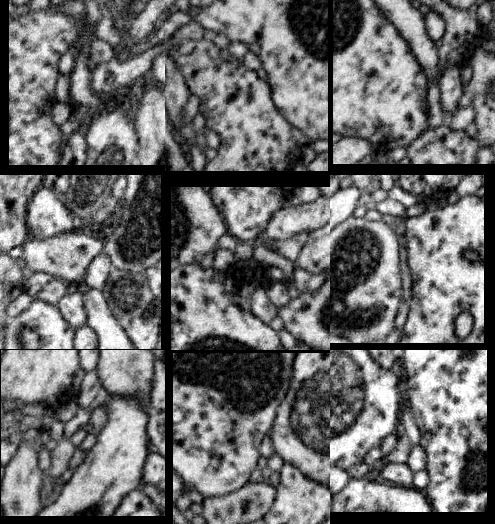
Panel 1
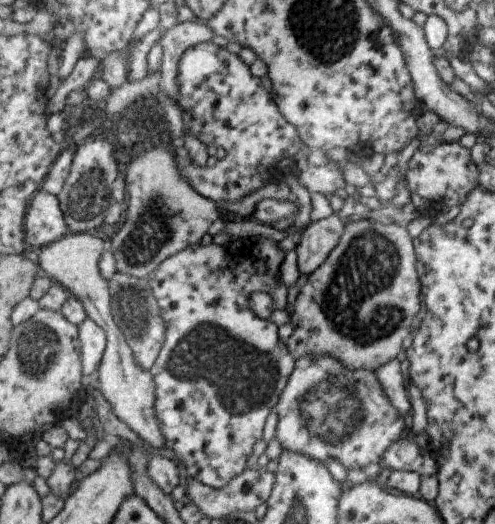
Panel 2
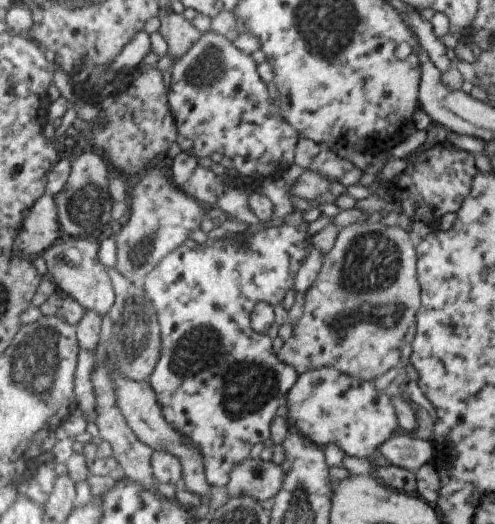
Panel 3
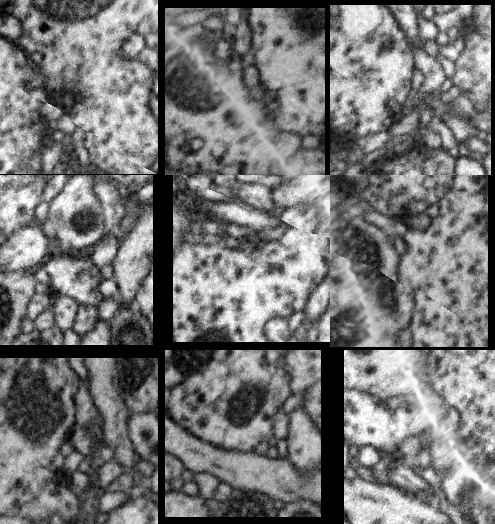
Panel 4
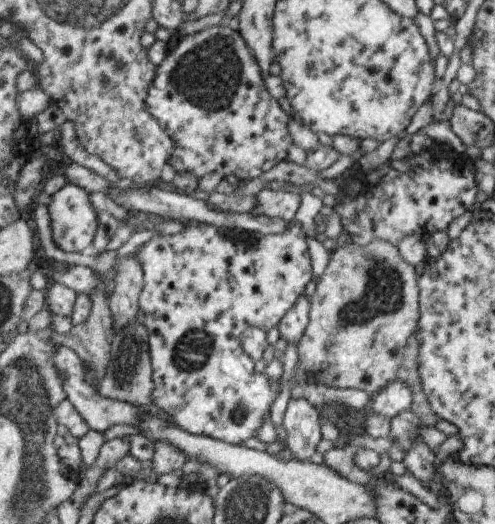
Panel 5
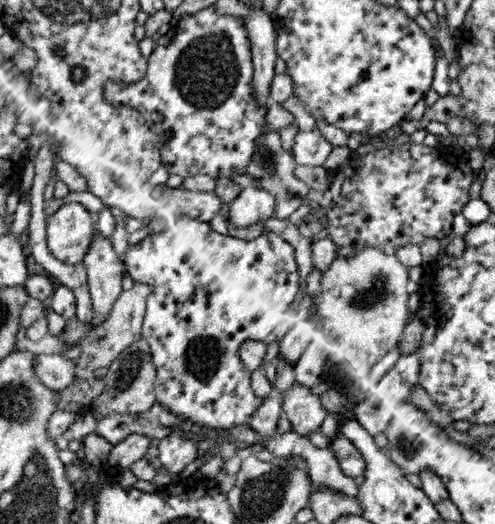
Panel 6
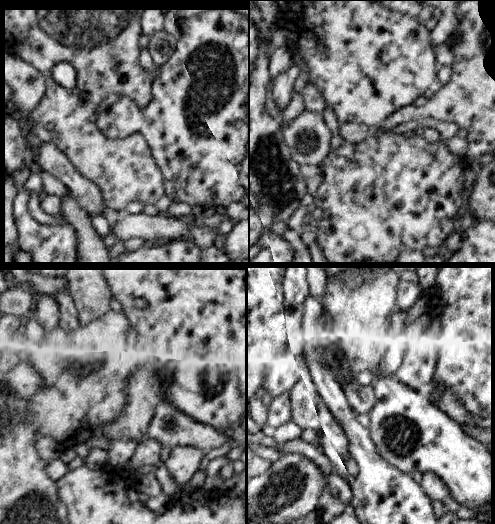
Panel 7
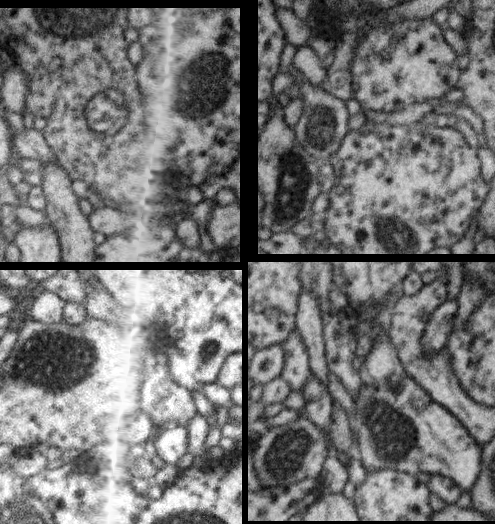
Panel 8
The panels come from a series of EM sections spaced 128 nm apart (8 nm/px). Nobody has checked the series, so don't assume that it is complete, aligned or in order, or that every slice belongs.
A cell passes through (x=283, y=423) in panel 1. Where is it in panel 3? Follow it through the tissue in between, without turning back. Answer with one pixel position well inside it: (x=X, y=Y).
(x=329, y=407)

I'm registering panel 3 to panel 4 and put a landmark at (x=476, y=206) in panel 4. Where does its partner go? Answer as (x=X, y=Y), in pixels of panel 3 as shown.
(x=494, y=219)

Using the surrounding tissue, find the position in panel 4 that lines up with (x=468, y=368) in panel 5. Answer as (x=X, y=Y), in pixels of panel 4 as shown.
(x=485, y=366)

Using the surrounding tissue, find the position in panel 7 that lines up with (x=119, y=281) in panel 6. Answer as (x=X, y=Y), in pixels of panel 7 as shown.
(x=106, y=294)

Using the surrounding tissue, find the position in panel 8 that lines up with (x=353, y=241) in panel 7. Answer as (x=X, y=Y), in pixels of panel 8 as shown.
(x=372, y=235)

